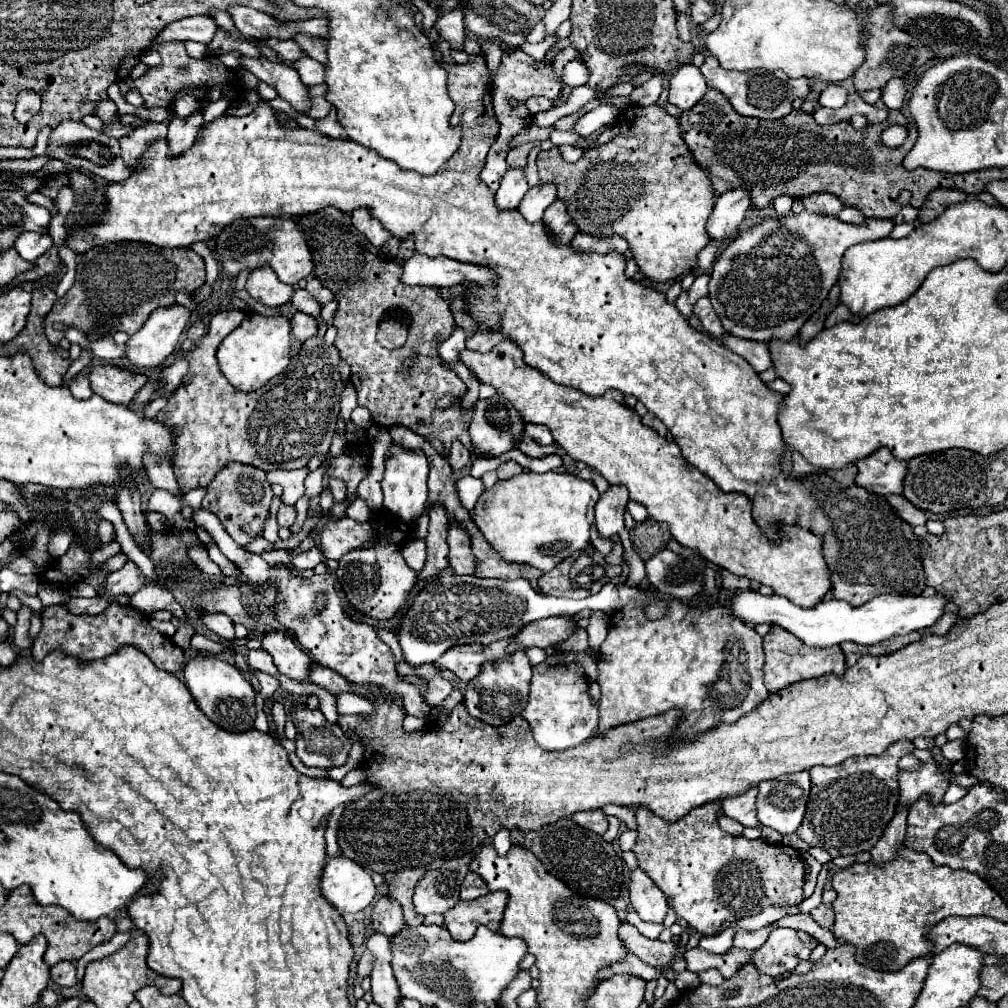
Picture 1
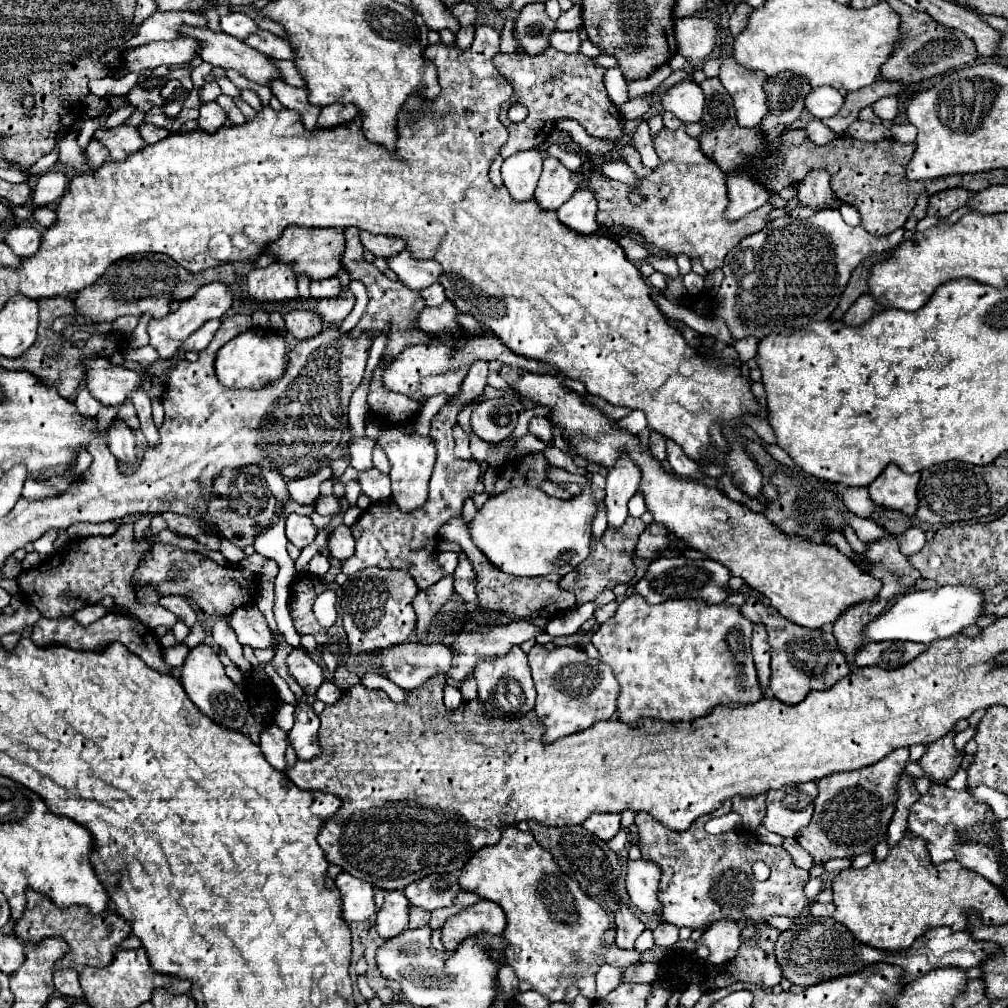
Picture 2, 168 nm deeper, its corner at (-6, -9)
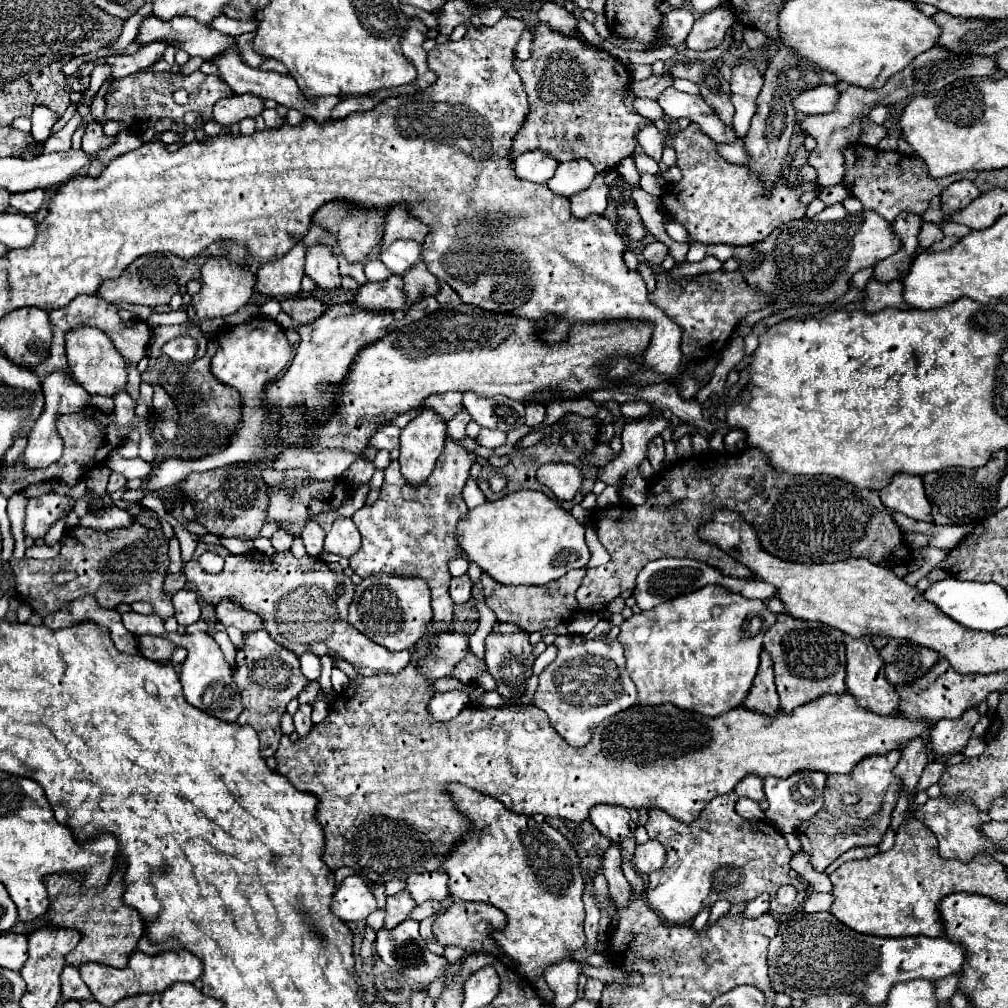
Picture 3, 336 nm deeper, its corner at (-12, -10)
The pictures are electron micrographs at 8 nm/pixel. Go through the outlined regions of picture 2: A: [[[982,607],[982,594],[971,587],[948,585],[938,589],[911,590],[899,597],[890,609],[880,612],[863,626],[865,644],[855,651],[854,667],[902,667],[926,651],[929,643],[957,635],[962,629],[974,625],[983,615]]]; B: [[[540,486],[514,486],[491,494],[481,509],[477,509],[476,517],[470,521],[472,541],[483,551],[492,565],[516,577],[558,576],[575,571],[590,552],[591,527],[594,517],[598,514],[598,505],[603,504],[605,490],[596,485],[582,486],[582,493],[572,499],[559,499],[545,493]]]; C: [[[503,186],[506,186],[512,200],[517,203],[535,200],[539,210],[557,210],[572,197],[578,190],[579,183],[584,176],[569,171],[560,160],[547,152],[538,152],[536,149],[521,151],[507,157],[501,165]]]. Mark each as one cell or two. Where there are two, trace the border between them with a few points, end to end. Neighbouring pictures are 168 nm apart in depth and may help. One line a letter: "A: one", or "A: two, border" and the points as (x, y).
A: two, border (865, 643), (912, 641), (923, 642), (927, 645)
B: one
C: two, border (541, 152), (542, 167), (533, 194), (535, 199)

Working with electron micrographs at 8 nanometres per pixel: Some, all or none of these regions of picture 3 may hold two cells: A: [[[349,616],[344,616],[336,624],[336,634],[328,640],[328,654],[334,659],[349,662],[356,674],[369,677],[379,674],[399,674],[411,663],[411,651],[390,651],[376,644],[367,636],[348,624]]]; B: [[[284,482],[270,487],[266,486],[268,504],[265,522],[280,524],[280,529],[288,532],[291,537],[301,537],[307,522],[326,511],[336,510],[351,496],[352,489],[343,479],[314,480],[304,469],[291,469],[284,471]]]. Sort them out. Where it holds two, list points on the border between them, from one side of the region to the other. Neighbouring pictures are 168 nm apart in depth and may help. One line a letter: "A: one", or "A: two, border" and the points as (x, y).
A: one
B: one

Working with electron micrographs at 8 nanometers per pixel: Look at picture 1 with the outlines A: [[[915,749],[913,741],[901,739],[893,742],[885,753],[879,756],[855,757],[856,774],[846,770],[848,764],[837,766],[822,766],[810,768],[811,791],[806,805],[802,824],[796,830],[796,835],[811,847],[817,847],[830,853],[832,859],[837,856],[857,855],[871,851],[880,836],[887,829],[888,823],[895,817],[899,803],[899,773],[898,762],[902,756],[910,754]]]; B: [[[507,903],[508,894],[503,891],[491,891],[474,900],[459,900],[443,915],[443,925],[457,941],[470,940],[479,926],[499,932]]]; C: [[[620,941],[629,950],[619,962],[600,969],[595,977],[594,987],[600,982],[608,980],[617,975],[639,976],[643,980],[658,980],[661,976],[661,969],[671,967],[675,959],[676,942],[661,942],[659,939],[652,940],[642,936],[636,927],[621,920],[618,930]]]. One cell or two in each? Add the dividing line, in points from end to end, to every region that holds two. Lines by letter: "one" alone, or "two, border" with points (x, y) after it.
A: one
B: one
C: two, border (629, 951), (644, 961), (659, 970)

